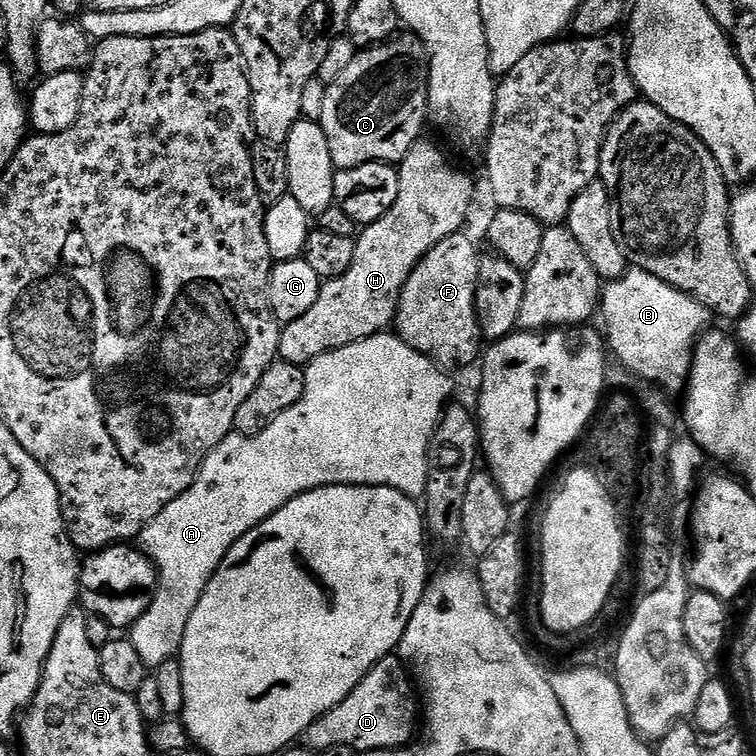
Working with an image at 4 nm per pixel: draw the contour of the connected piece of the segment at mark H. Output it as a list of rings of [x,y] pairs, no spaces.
[[[427,138],[417,140],[416,145],[406,154],[406,158],[401,160],[399,165],[400,177],[398,178],[398,198],[394,202],[394,206],[390,206],[390,210],[386,210],[386,214],[382,214],[382,218],[378,218],[378,222],[367,225],[355,237],[356,249],[354,250],[354,262],[350,262],[350,270],[346,270],[346,274],[342,274],[333,280],[325,280],[320,285],[320,293],[318,294],[318,302],[314,302],[314,306],[310,306],[310,310],[306,310],[306,314],[302,314],[302,318],[298,318],[294,322],[283,325],[280,333],[280,354],[279,359],[307,366],[312,361],[317,360],[322,354],[338,350],[342,346],[350,346],[354,342],[362,342],[371,336],[377,336],[379,332],[391,329],[396,319],[396,311],[398,310],[398,302],[402,290],[406,286],[406,278],[410,278],[410,274],[414,270],[414,266],[418,266],[418,262],[422,262],[422,258],[426,254],[430,254],[430,250],[434,250],[434,246],[438,246],[438,242],[442,242],[442,238],[450,238],[455,232],[461,231],[468,220],[468,211],[472,208],[472,180],[460,168],[455,168],[448,161],[448,156],[436,144],[431,144]]]

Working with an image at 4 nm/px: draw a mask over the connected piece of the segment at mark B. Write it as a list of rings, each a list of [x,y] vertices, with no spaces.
[[[629,267],[622,278],[603,285],[599,311],[602,316],[604,312],[602,332],[607,347],[626,371],[665,388],[660,389],[665,393],[685,391],[696,342],[709,327],[710,313],[706,306],[662,282],[662,278],[654,278],[654,274],[641,268]]]

